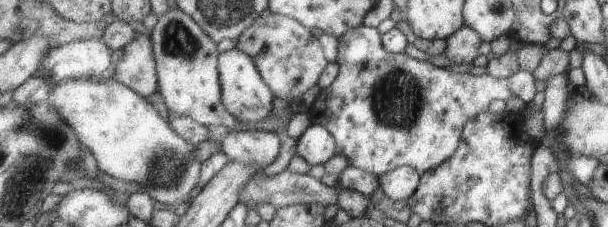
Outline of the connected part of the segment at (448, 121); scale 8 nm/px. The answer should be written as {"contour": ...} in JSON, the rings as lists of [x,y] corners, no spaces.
{"contour":[[[363,24],[344,34],[338,42],[338,75],[329,86],[320,89],[317,100],[307,114],[311,124],[325,127],[335,137],[337,153],[347,159],[348,165],[377,176],[400,166],[413,167],[420,174],[436,169],[458,151],[468,122],[487,112],[494,99],[505,101],[513,95],[527,103],[538,93],[532,72],[520,69],[512,77],[504,79],[488,73],[481,76],[468,72],[453,73],[434,66],[414,51],[401,54],[389,52],[382,43],[380,31]]]}

